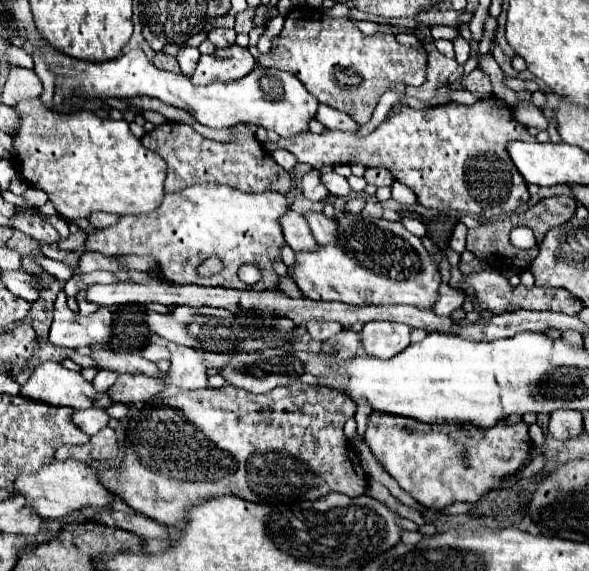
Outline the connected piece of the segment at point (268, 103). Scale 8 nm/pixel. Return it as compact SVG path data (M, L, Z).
M41 46L43 60L49 72L55 76L55 102L65 100L131 100L135 96L157 98L163 104L187 110L195 116L197 122L211 128L229 128L235 124L255 124L267 130L275 130L279 136L295 136L305 132L309 120L317 112L317 98L311 96L305 86L289 72L277 68L261 68L257 66L241 80L233 82L215 82L207 86L197 86L185 74L173 74L159 70L151 64L143 50L131 50L113 60L105 62L85 62L63 52L53 46Z

